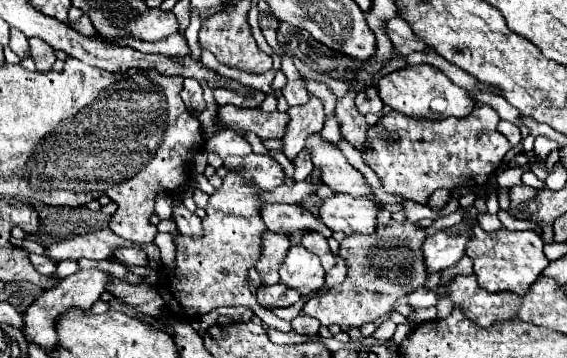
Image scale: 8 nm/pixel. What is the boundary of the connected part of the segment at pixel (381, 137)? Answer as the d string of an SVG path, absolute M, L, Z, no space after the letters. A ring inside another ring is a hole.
M481 103L461 119L409 117L391 109L367 129L367 145L361 157L381 179L381 187L387 193L425 205L435 189L473 189L489 183L511 149L507 137L497 129L499 121L501 117L495 109Z

